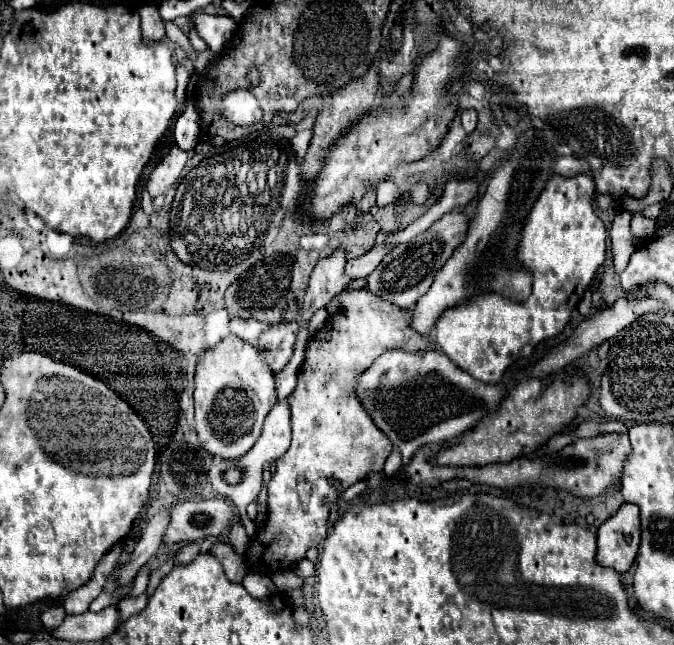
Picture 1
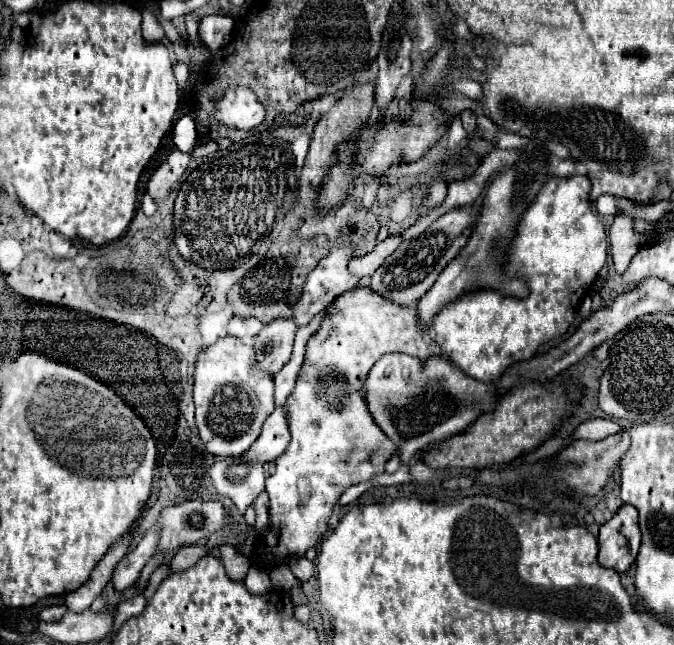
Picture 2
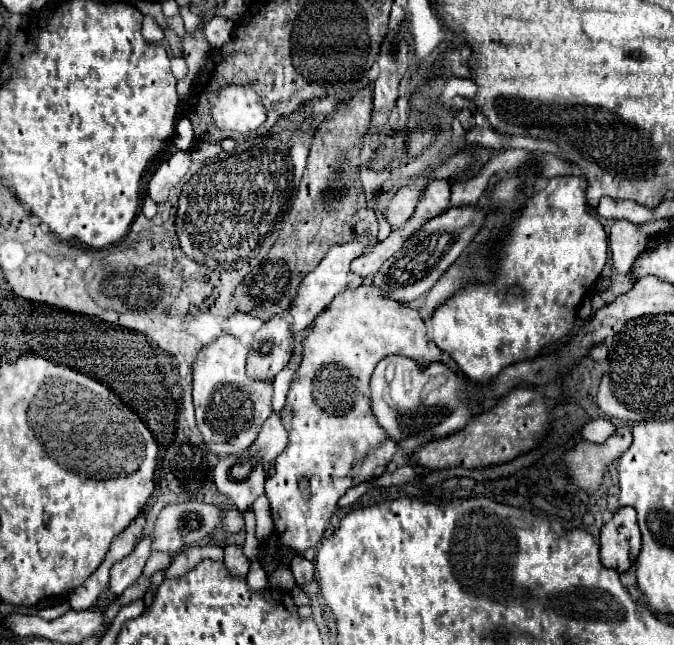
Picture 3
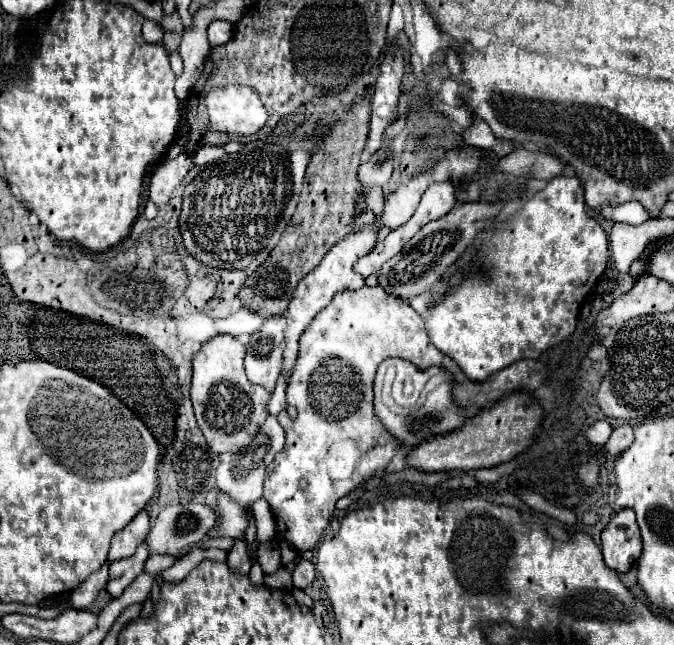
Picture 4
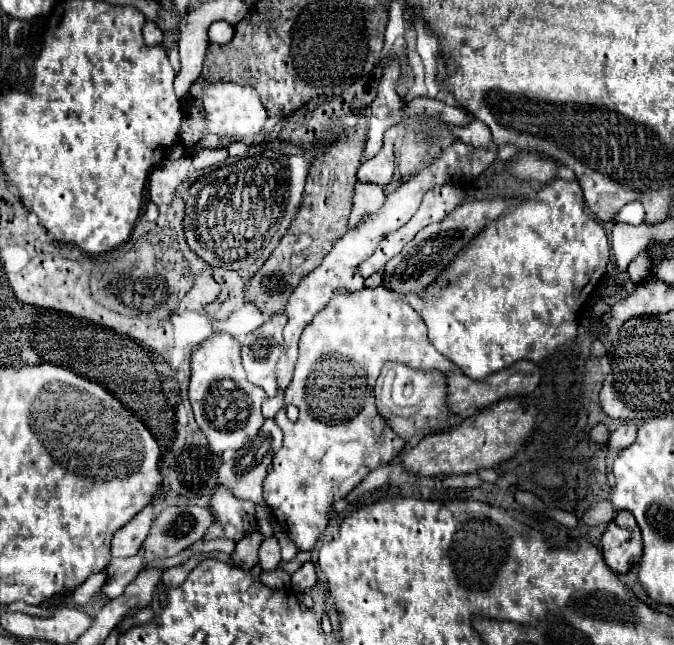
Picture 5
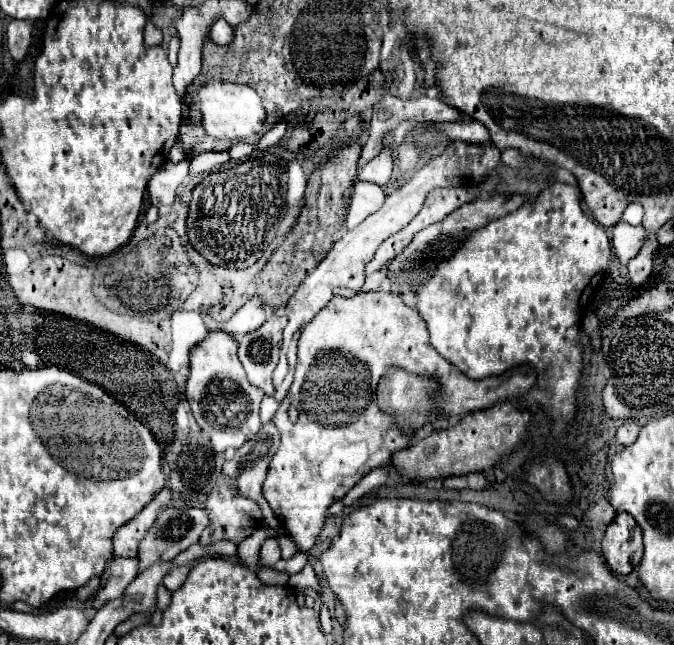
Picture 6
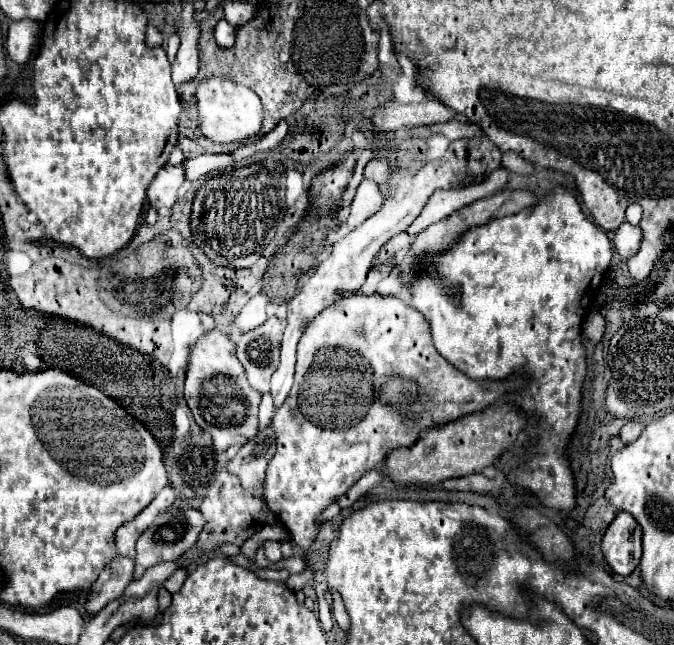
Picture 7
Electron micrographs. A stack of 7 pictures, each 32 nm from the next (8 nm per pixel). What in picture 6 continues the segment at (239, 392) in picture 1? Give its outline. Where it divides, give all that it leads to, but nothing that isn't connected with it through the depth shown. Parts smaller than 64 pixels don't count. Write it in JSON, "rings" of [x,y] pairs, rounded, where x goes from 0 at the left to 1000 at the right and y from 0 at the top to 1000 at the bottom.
{"rings":[[[318,512],[282,546],[276,620],[294,660],[312,673],[312,685],[320,701],[332,701],[335,695],[356,695],[365,682],[374,682],[389,660],[383,633],[392,608],[368,595],[350,543],[353,533],[341,518]]]}

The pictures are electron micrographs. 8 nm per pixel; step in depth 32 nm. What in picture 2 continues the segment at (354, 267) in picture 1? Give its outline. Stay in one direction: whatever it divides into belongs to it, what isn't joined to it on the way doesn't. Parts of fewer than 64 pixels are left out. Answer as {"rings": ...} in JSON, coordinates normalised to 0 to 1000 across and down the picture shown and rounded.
{"rings":[[[585,360],[570,375],[561,375],[549,394],[522,400],[516,409],[516,419],[528,428],[552,428],[552,422],[558,422],[558,416],[564,416],[573,397],[582,394],[593,378],[596,378],[596,360]]]}

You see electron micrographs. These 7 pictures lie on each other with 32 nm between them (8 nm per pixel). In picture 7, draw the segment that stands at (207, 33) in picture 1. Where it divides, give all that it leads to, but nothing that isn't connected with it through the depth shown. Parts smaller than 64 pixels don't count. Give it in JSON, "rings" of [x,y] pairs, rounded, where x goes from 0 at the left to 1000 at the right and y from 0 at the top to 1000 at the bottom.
{"rings":[[[326,31],[323,40],[320,40],[318,56],[320,56],[323,71],[329,71],[329,74],[344,74],[344,68],[350,65],[350,43],[344,43],[335,31]]]}

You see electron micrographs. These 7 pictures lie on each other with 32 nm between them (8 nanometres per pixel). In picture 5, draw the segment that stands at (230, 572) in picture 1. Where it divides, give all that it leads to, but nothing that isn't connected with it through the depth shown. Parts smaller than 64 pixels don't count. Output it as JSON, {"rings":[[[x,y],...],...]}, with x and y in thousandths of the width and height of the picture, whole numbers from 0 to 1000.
{"rings":[[[383,822],[374,825],[374,831],[359,834],[350,843],[350,856],[344,859],[344,871],[365,881],[365,884],[374,884],[380,878],[380,871],[383,871],[386,843],[389,843],[389,828]]]}

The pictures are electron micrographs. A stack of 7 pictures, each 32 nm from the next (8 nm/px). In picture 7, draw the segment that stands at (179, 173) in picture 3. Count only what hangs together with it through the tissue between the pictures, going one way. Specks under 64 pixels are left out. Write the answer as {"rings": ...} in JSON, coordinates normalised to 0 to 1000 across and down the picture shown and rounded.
{"rings":[[[243,257],[220,291],[220,316],[228,326],[252,322],[261,313],[261,301],[270,282],[273,282],[270,257]]]}

